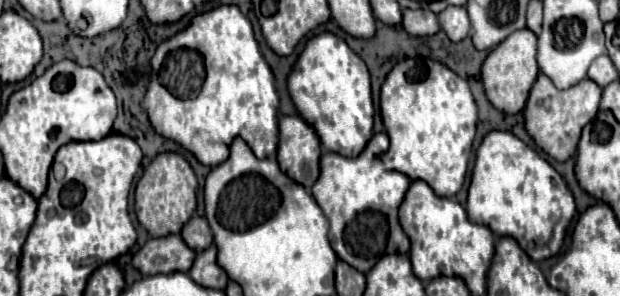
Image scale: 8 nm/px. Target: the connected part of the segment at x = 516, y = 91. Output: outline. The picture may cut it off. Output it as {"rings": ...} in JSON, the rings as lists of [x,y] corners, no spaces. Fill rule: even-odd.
{"rings":[[[528,28],[516,30],[510,34],[500,46],[496,46],[482,64],[482,82],[488,100],[494,108],[506,114],[518,114],[526,108],[530,90],[538,78],[538,62],[536,62],[536,34]]]}

